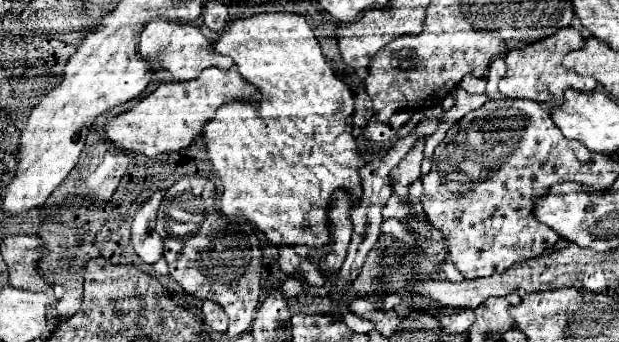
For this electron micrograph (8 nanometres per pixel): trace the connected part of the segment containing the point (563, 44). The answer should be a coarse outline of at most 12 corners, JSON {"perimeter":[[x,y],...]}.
{"perimeter":[[577,28],[509,50],[499,92],[559,105],[595,90],[561,64],[585,44]]}

